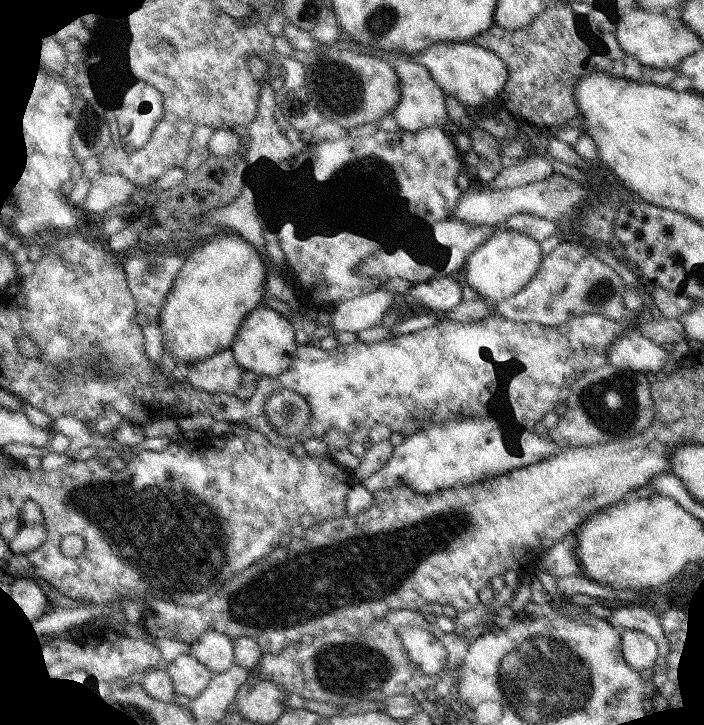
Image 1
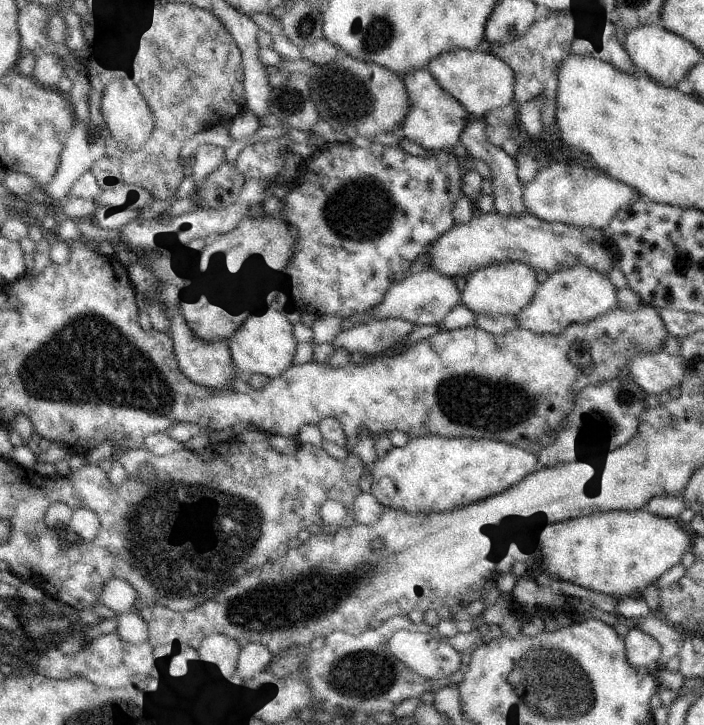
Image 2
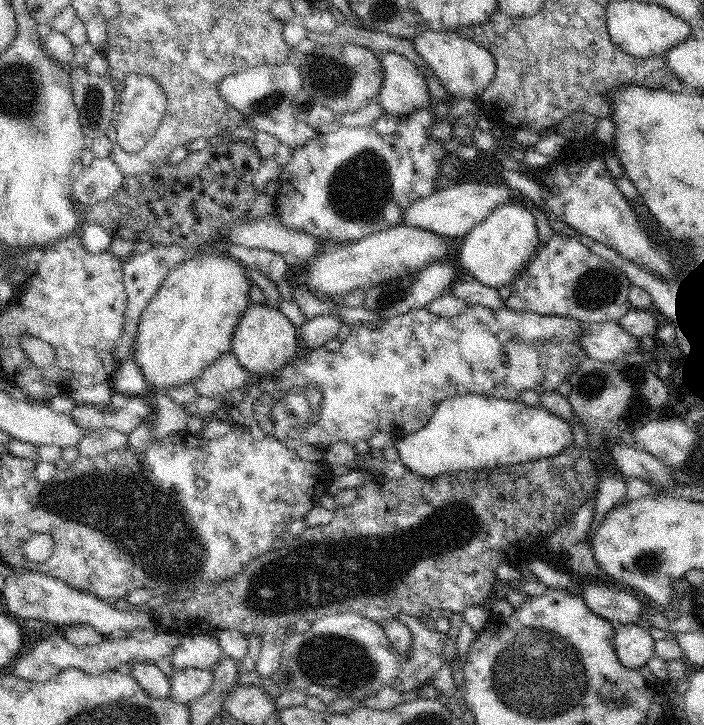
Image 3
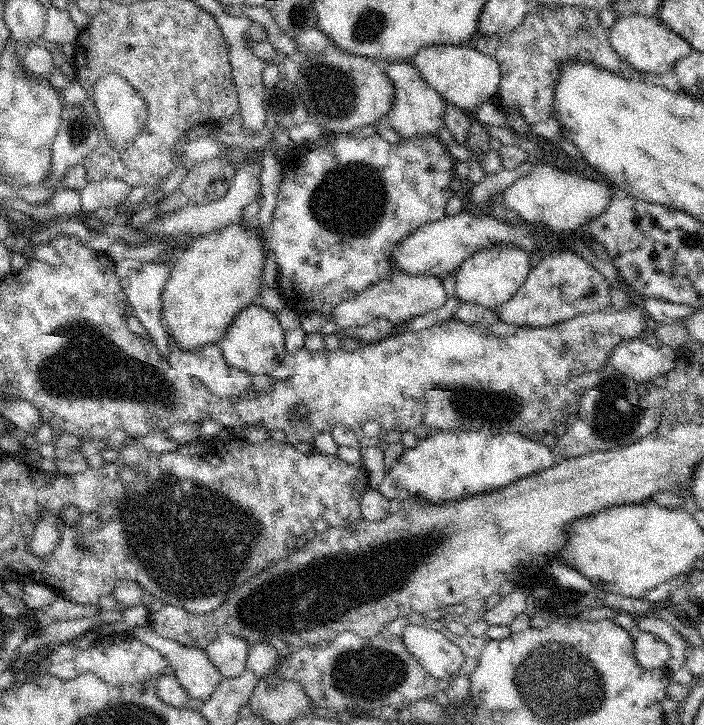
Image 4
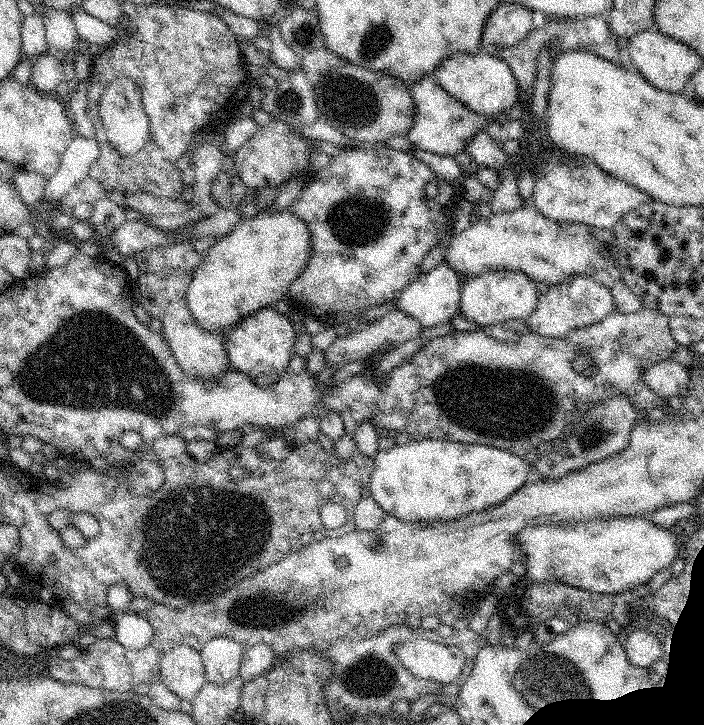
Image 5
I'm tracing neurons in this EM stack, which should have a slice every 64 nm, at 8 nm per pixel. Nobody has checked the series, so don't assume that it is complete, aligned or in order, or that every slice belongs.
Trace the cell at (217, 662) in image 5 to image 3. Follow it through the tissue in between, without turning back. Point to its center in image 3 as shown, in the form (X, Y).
(204, 651)

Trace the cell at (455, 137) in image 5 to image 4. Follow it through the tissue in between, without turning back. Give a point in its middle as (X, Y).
(419, 110)

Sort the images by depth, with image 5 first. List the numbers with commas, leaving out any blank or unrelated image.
5, 2, 4, 1, 3

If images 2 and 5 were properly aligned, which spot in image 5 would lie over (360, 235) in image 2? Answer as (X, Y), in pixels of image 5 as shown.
(360, 235)

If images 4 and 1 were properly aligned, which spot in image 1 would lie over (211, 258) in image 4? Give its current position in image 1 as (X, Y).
(222, 260)

